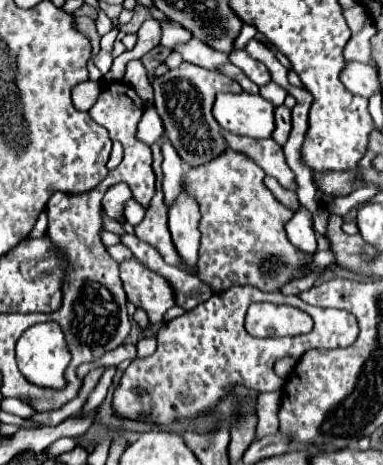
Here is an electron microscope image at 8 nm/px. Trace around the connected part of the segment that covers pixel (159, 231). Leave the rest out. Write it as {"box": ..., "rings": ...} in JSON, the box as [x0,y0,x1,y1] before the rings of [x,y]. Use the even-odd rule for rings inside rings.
{"box":[136,143,182,267],"rings":[[[154,143],[152,147],[152,169],[156,173],[156,195],[152,197],[152,203],[146,211],[146,217],[140,225],[136,225],[136,237],[150,243],[152,247],[158,249],[158,253],[162,255],[162,259],[168,263],[168,265],[174,265],[174,267],[182,267],[182,259],[180,255],[176,255],[176,249],[172,245],[172,237],[170,237],[170,231],[168,228],[168,207],[164,205],[164,193],[162,193],[162,151],[160,151],[160,145]]]}

